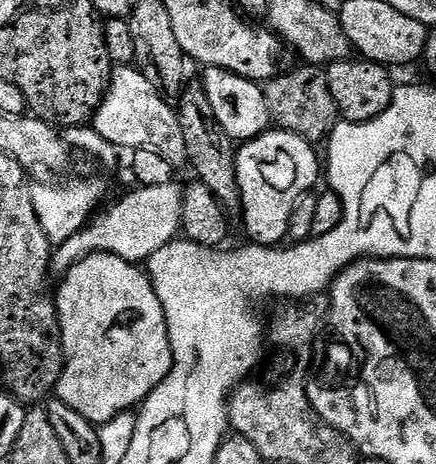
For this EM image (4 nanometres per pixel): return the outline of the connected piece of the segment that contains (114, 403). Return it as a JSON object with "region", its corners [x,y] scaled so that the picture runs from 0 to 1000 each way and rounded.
{"region":[[[216,545],[188,563],[179,563],[163,580],[144,586],[138,621],[124,627],[128,649],[128,672],[138,694],[138,733],[147,746],[147,791],[138,804],[138,817],[128,823],[126,858],[140,860],[170,890],[188,890],[197,907],[216,916],[248,912],[257,901],[271,899],[284,888],[300,888],[319,879],[337,860],[349,841],[383,813],[394,793],[394,754],[390,752],[390,726],[385,724],[385,703],[381,700],[381,675],[372,666],[372,649],[362,649],[362,631],[353,631],[349,603],[314,569],[291,567],[280,554],[255,550],[252,545]]]}

